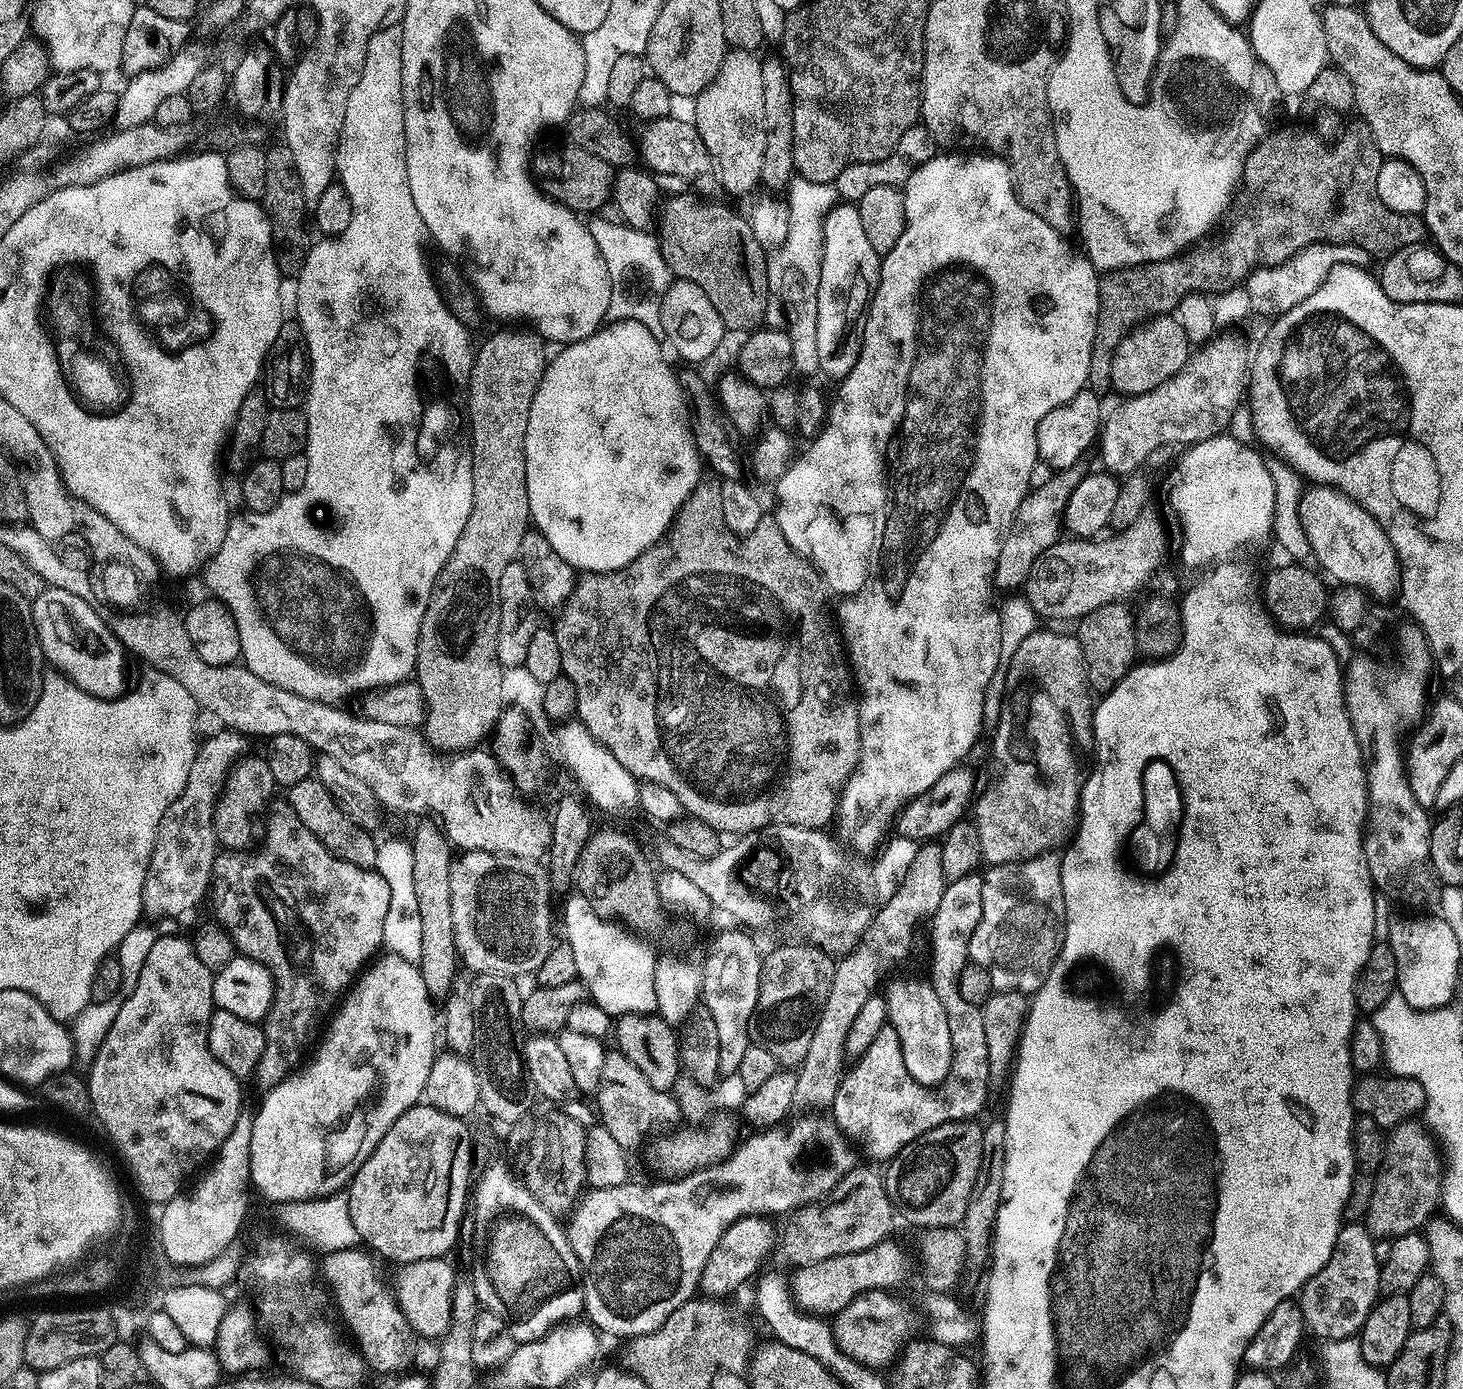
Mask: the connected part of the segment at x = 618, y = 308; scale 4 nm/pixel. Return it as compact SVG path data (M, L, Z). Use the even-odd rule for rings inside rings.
M596 214L587 221L587 226L602 254L602 262L606 262L606 270L610 274L610 306L607 319L637 320L648 327L650 334L657 338L663 337L660 298L672 283L674 276L663 260L659 239L655 244L644 244L644 248L648 248L648 252L644 252L644 276L640 276L636 268L628 268L628 272L616 272L616 268L620 268L620 260L616 260L616 252L620 252L620 248L616 248L616 236L620 236L620 232L628 232L628 225L619 219L607 220L604 214ZM616 280L624 280L624 284L616 284Z

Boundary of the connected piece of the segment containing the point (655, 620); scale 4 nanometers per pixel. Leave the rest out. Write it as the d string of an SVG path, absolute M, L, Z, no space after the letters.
M716 478L711 479L701 479L696 489L686 498L686 502L676 511L676 517L672 519L672 525L668 527L664 537L642 554L638 554L638 558L634 558L634 562L630 562L613 572L586 572L577 579L576 584L572 587L571 594L568 595L568 600L564 603L564 607L559 609L557 616L560 617L557 618L556 624L554 623L554 635L558 638L558 650L562 650L562 673L568 676L570 682L574 682L576 687L576 693L578 694L576 716L580 723L588 727L590 732L594 734L596 741L602 746L606 746L606 750L610 750L610 754L614 754L614 758L618 758L618 762L622 762L622 766L626 766L626 770L630 770L632 776L636 777L639 781L661 784L668 790L672 790L687 815L694 818L702 818L702 822L714 826L714 830L721 834L727 834L727 832L736 832L732 834L752 834L748 832L756 832L759 828L764 827L764 829L767 829L774 824L793 824L803 828L819 828L824 830L833 823L840 791L844 789L844 783L852 775L852 771L856 769L856 764L860 761L860 710L857 701L854 699L854 676L850 671L849 661L846 659L846 649L842 643L842 637L837 625L830 615L829 605L828 608L824 605L826 588L821 581L819 572L816 570L816 565L812 563L811 559L803 551L800 551L801 553L796 552L797 545L793 541L788 540L786 534L782 534L782 530L775 518L760 520L758 526L754 526L752 532L743 533L741 536L732 532L730 526L726 526L726 518L722 514L720 480Z

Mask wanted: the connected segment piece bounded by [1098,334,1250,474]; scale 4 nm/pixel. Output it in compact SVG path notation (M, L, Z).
M1213 335L1212 339L1199 345L1189 355L1188 361L1169 380L1163 380L1149 392L1127 397L1112 413L1107 413L1098 437L1098 449L1104 459L1103 467L1113 474L1127 474L1145 463L1150 450L1157 449L1163 443L1175 446L1191 446L1209 440L1229 431L1228 423L1241 407L1246 396L1246 381L1249 379L1250 348L1244 345L1240 336Z

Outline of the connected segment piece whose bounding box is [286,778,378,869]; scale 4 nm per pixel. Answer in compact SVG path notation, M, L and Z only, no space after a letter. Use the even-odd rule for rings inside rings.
M309 778L302 782L294 782L294 786L287 789L286 799L294 814L302 818L302 826L306 826L306 830L310 830L310 834L314 834L314 838L321 840L339 860L345 860L359 868L375 869L378 844L376 840L372 841L373 833L355 824L340 809L330 790L326 790L326 786L322 786L320 780Z

